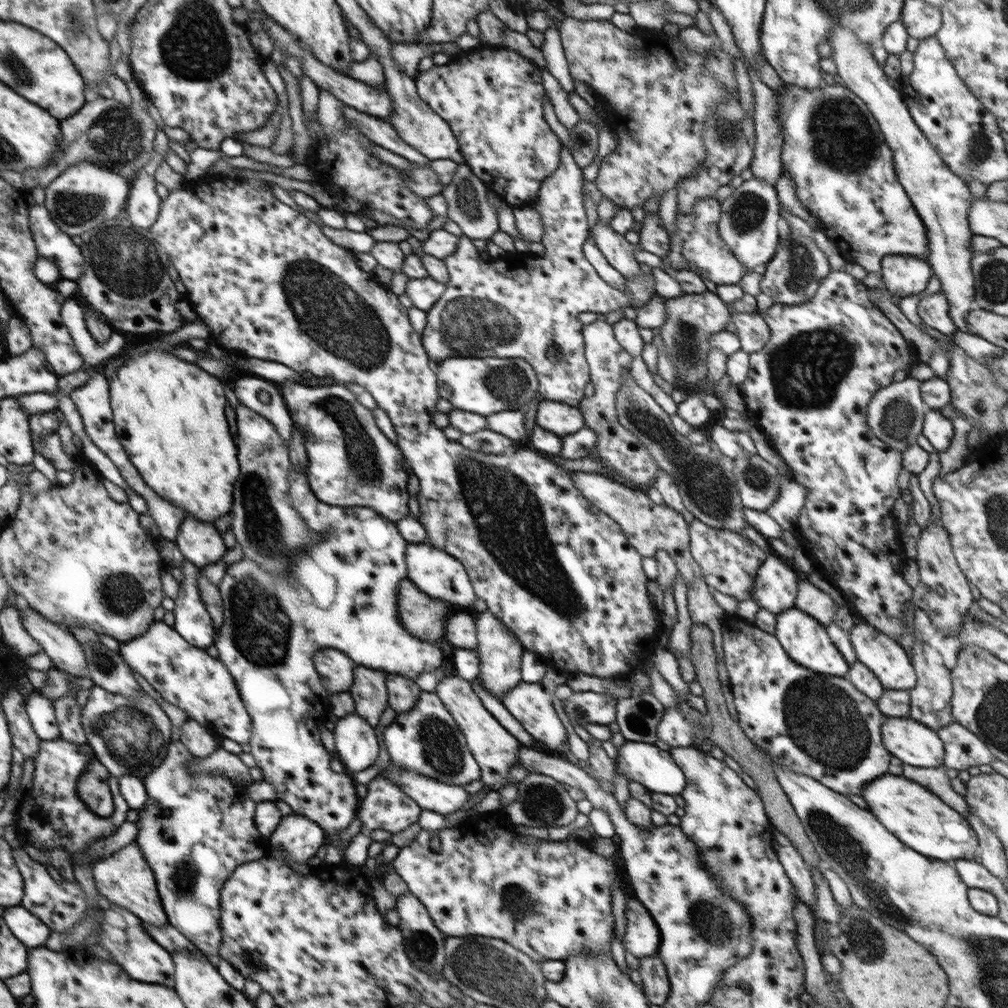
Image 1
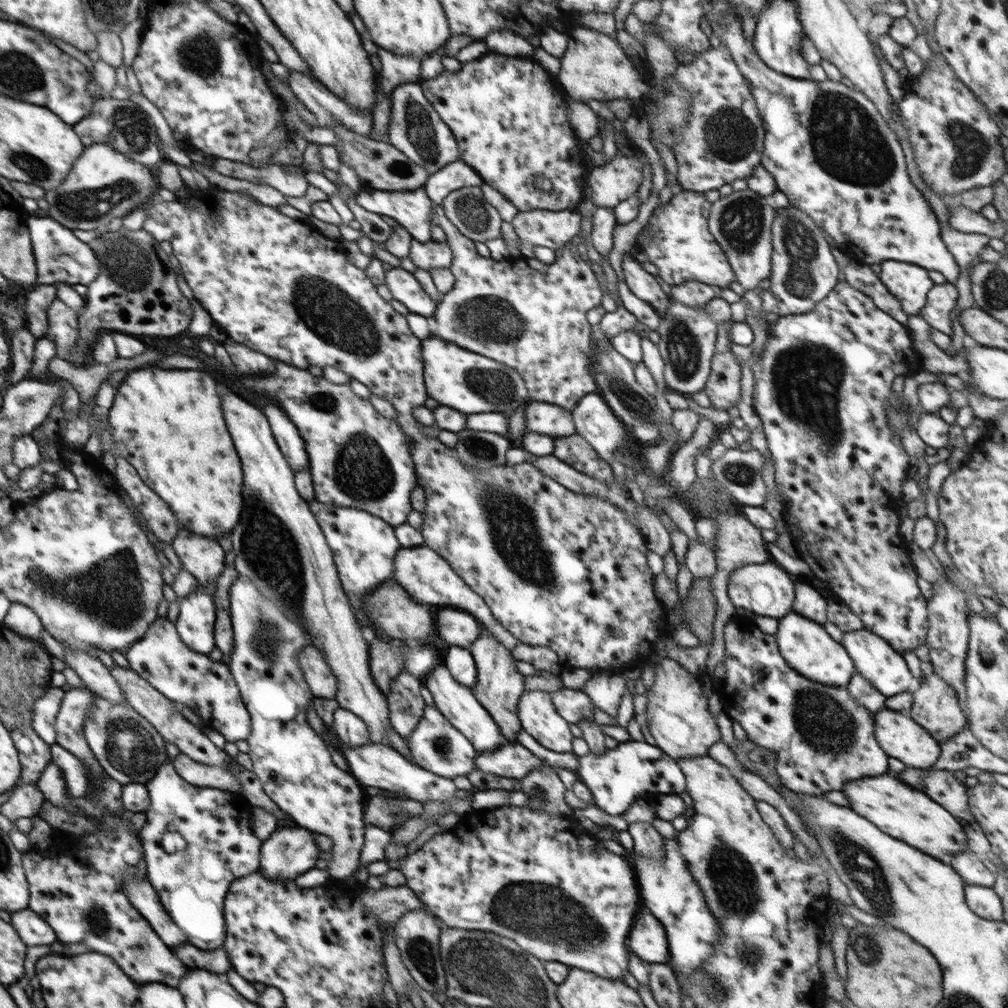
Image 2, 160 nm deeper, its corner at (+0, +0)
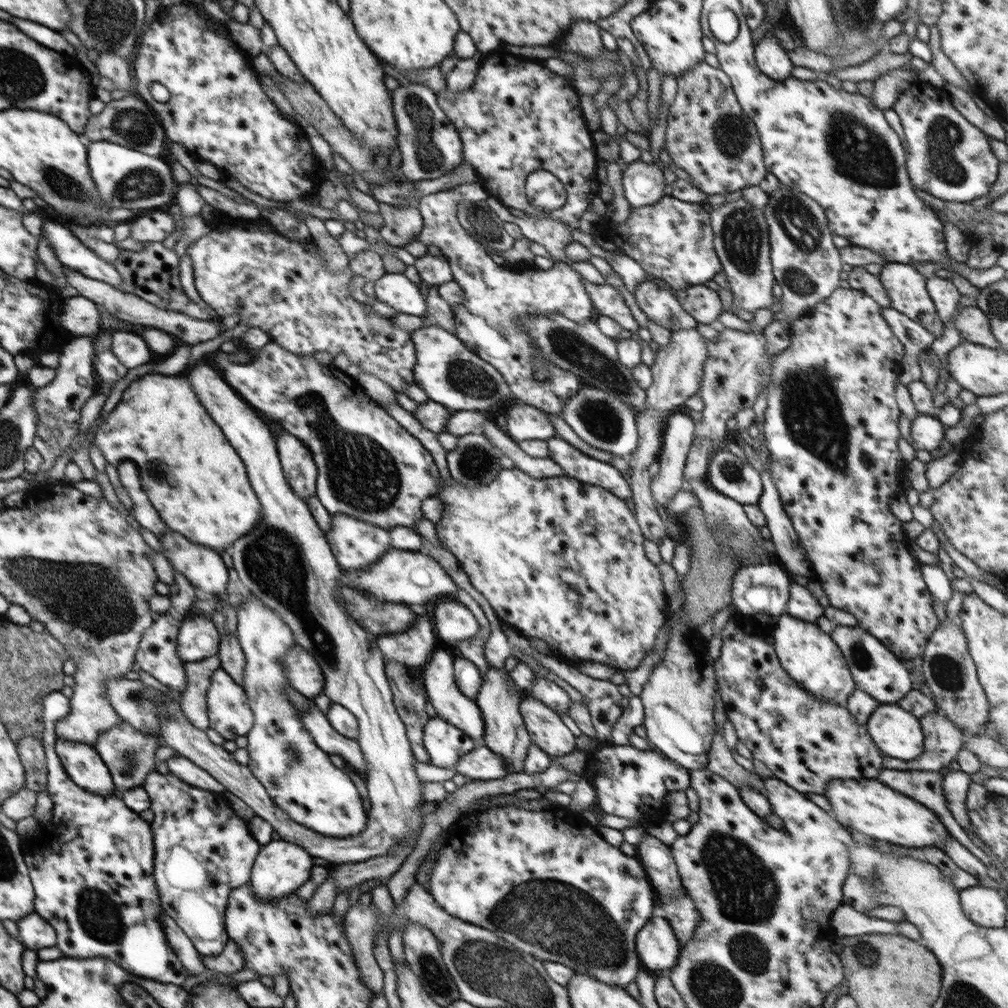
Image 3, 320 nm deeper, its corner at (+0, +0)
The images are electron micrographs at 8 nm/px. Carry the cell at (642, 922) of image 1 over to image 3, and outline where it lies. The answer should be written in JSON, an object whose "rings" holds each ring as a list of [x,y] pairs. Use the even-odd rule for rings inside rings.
{"rings":[[[658,912],[638,932],[635,943],[643,968],[658,972],[676,964],[682,947],[670,923]]]}

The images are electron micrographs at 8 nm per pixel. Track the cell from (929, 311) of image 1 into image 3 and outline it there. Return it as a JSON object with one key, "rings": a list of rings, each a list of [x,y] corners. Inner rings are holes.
{"rings":[[[935,275],[927,276],[926,286],[937,313],[945,324],[944,326],[947,326],[947,323],[952,321],[956,315],[956,308],[960,302],[961,294],[958,292],[957,286],[950,280],[944,280]]]}

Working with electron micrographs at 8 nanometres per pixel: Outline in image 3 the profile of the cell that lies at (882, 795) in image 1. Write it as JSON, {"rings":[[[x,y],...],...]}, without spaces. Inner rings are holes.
{"rings":[[[838,779],[830,781],[826,785],[823,795],[829,799],[832,805],[831,814],[837,822],[840,822],[842,827],[846,830],[861,832],[866,836],[876,838],[876,840],[886,840],[886,842],[900,844],[900,846],[938,847],[943,850],[945,838],[950,835],[944,827],[944,823],[936,818],[930,810],[926,810],[918,802],[912,802],[912,798],[906,798],[906,796],[890,790],[888,786],[884,786],[878,780]]]}

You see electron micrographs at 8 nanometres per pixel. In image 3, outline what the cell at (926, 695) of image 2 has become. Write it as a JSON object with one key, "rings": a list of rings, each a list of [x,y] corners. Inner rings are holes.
{"rings":[[[938,710],[919,720],[923,730],[924,752],[922,757],[913,762],[900,762],[898,759],[886,757],[882,760],[884,769],[892,770],[931,770],[938,772],[949,766],[958,757],[958,751],[963,747],[962,728],[956,727],[944,712]]]}

